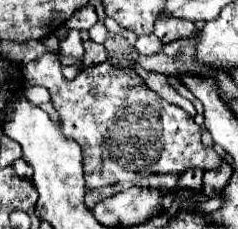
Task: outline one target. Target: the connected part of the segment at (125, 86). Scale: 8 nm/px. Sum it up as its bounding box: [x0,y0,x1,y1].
[24,53,222,189]

